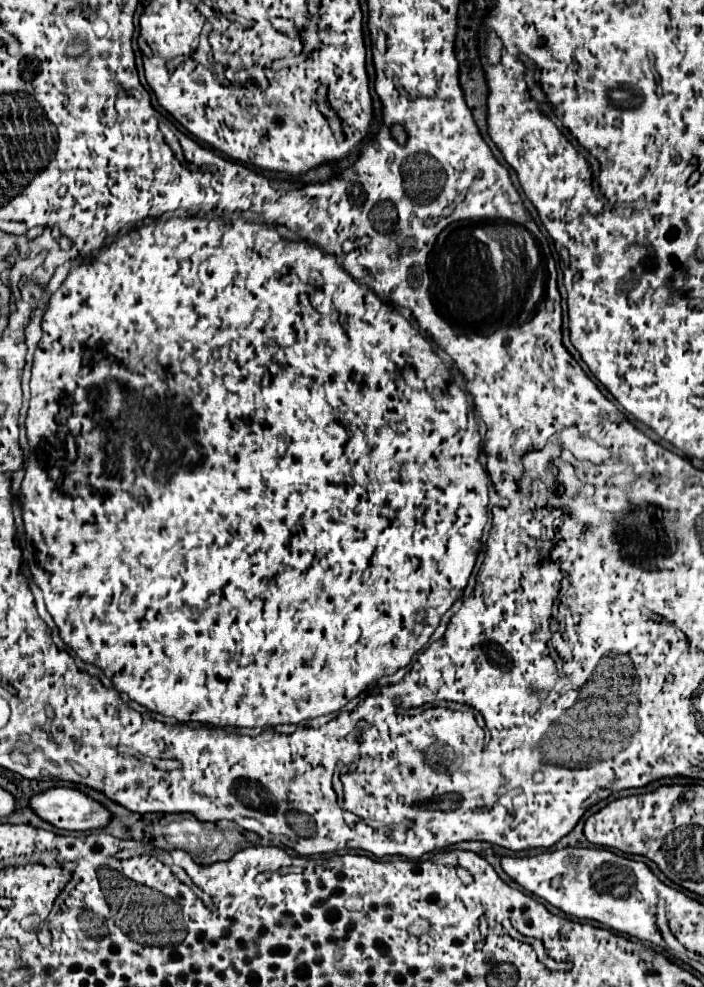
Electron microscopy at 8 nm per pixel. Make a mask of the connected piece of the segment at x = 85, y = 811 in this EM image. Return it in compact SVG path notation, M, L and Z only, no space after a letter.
M50 788L30 798L30 808L60 830L96 830L110 822L110 812L74 788Z

